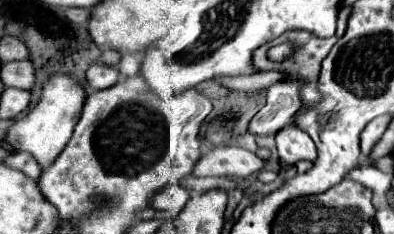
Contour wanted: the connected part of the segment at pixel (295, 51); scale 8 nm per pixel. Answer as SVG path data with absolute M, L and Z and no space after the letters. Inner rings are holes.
M286 32L282 34L282 38L276 38L264 46L260 46L254 52L254 66L258 70L286 70L288 78L296 80L296 78L304 78L306 86L302 90L302 102L318 102L320 100L320 92L316 88L318 82L318 74L320 74L320 62L326 58L326 54L330 52L330 48L334 46L336 36L328 38L328 40L320 40L320 38L312 38L308 32ZM278 44L292 44L292 54L288 60L282 62L272 62L268 60L268 50L272 46Z

